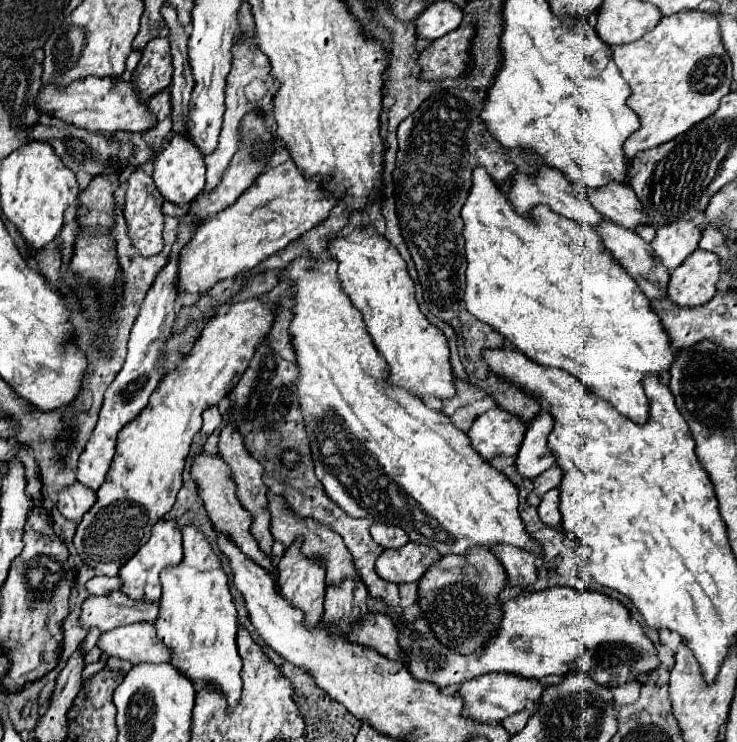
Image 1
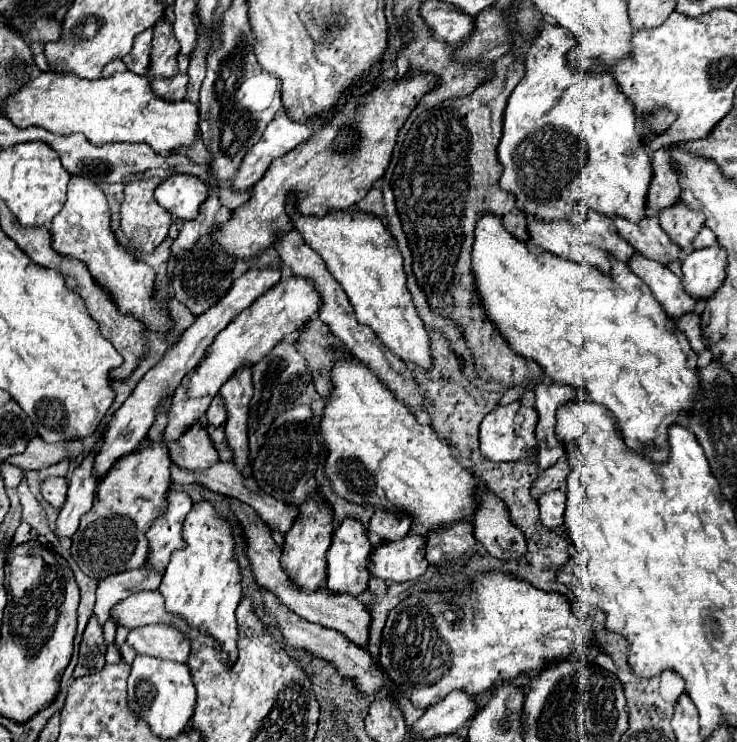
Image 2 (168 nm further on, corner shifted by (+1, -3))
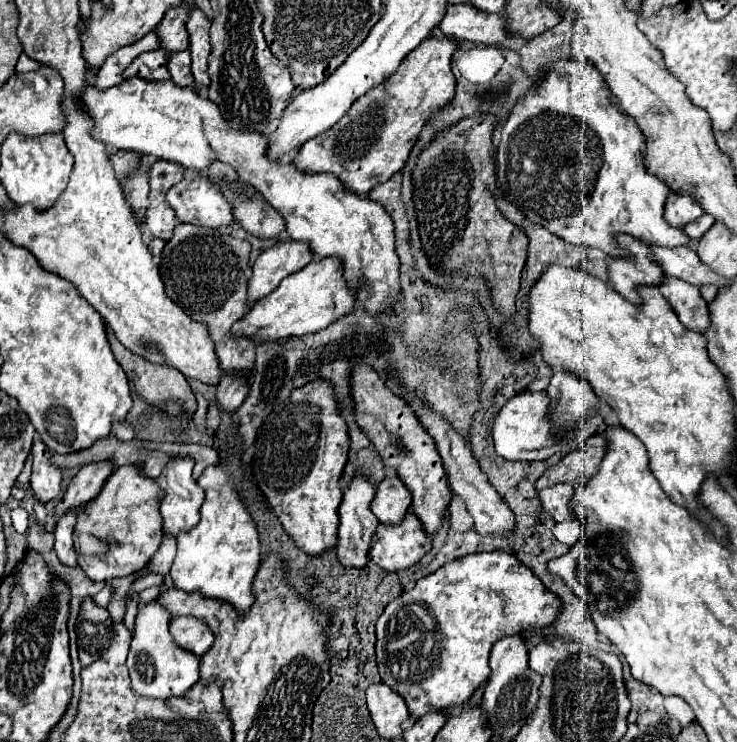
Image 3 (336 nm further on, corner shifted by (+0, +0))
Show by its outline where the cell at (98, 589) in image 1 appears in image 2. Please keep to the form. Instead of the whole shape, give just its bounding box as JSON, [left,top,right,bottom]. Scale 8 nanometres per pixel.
[93,566,161,626]

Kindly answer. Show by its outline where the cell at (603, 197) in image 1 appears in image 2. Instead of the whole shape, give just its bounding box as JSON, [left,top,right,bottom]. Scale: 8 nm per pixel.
[613,216,681,264]

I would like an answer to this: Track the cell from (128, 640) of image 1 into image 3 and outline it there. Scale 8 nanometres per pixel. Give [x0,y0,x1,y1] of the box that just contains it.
[170,615,214,657]

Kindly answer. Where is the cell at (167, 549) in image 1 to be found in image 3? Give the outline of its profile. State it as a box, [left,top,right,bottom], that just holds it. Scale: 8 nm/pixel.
[156,457,204,533]

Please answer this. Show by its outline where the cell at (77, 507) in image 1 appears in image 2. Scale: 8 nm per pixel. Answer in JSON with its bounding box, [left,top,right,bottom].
[41,478,67,510]

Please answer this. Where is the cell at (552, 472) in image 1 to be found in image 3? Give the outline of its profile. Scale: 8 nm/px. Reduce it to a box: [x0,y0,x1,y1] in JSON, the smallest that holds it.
[536,445,606,489]

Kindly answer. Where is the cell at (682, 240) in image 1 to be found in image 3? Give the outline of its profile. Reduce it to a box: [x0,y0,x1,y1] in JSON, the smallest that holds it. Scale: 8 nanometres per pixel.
[664,193,704,227]

